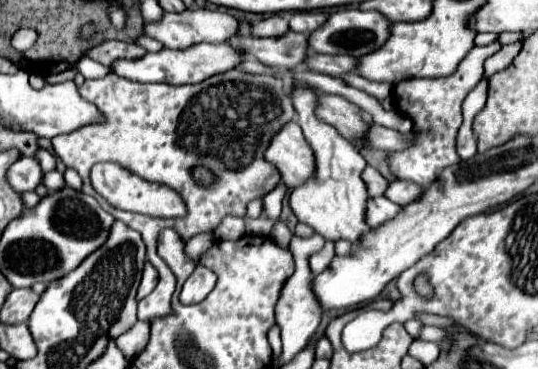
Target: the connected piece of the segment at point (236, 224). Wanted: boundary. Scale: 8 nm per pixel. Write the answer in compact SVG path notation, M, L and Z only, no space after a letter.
M235 215L223 217L219 227L213 231L215 239L239 239L243 237L243 233L245 233L245 223L241 217L235 217Z

